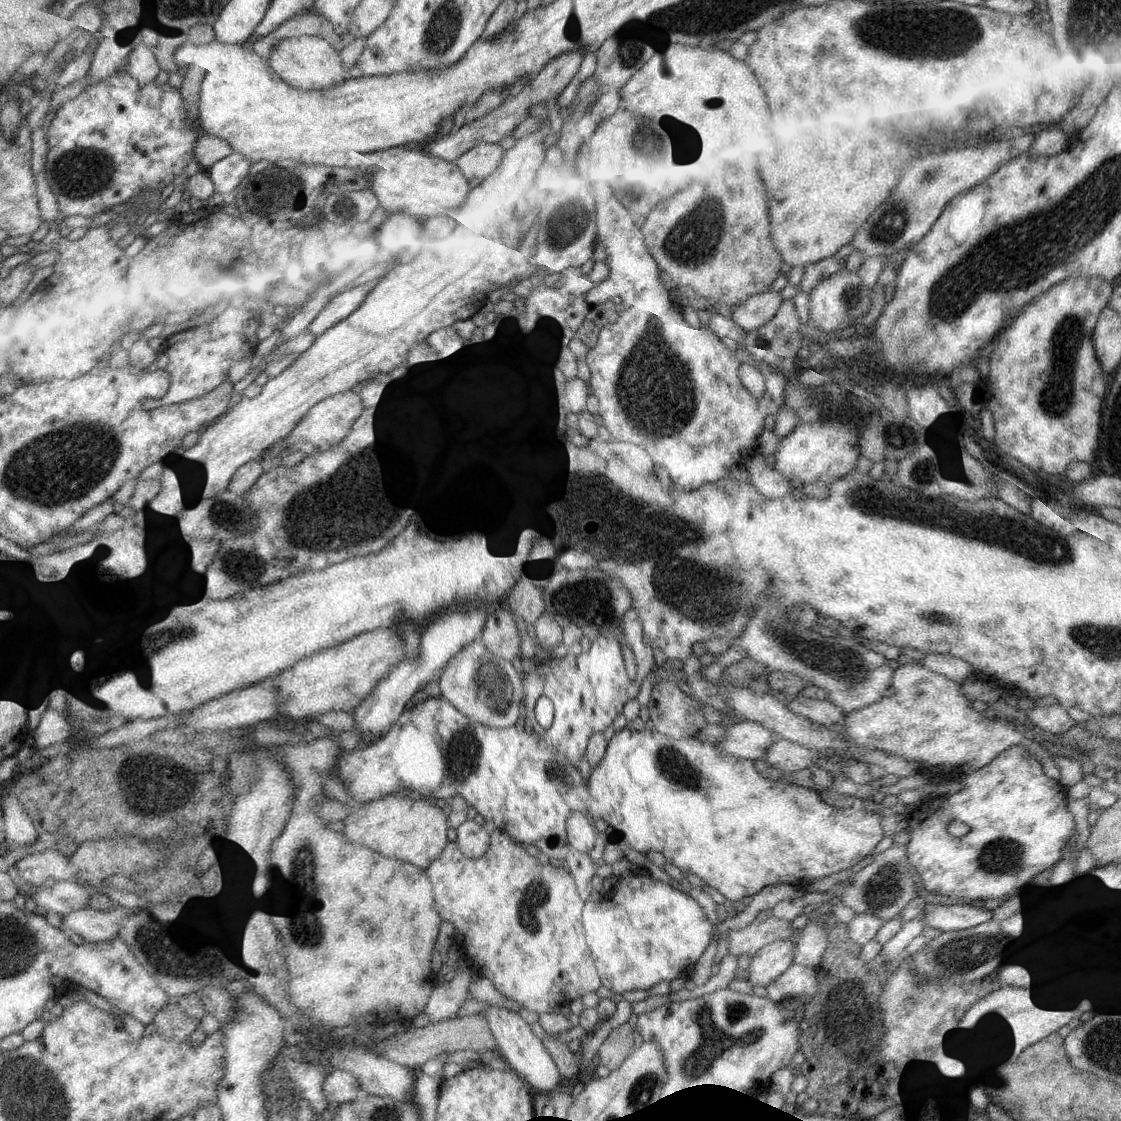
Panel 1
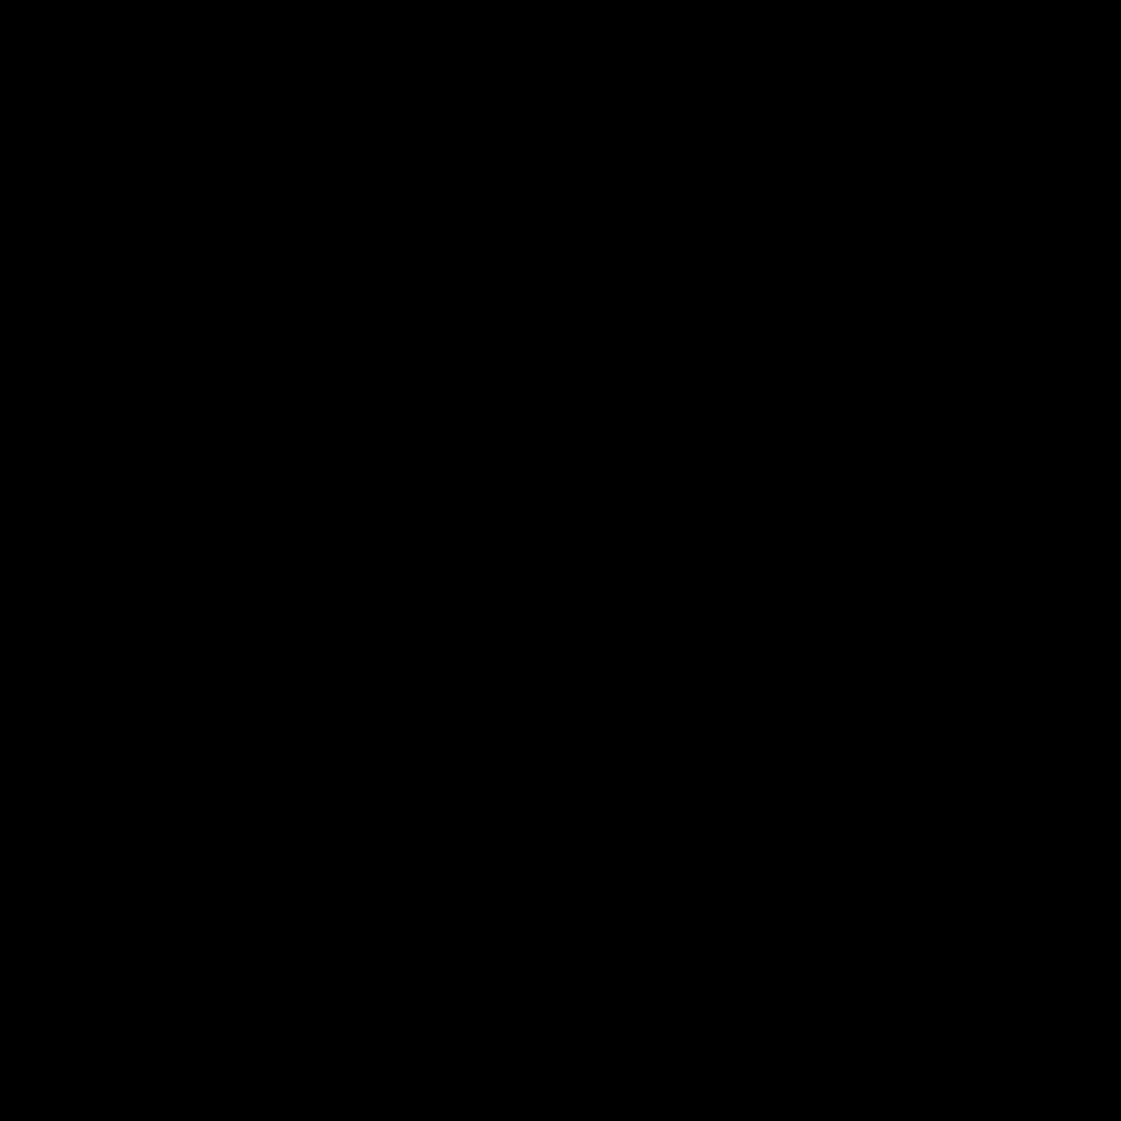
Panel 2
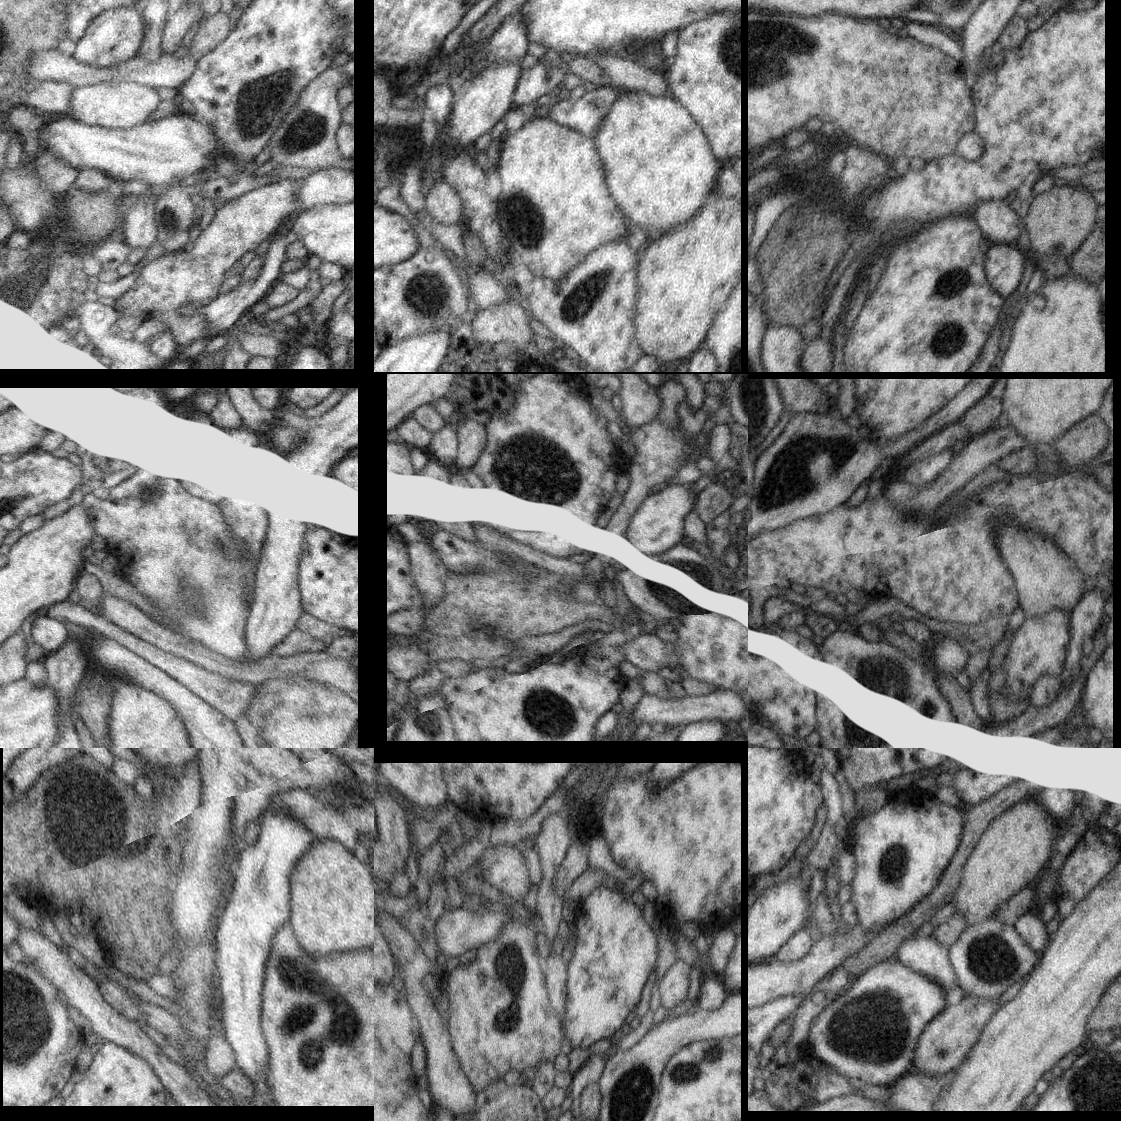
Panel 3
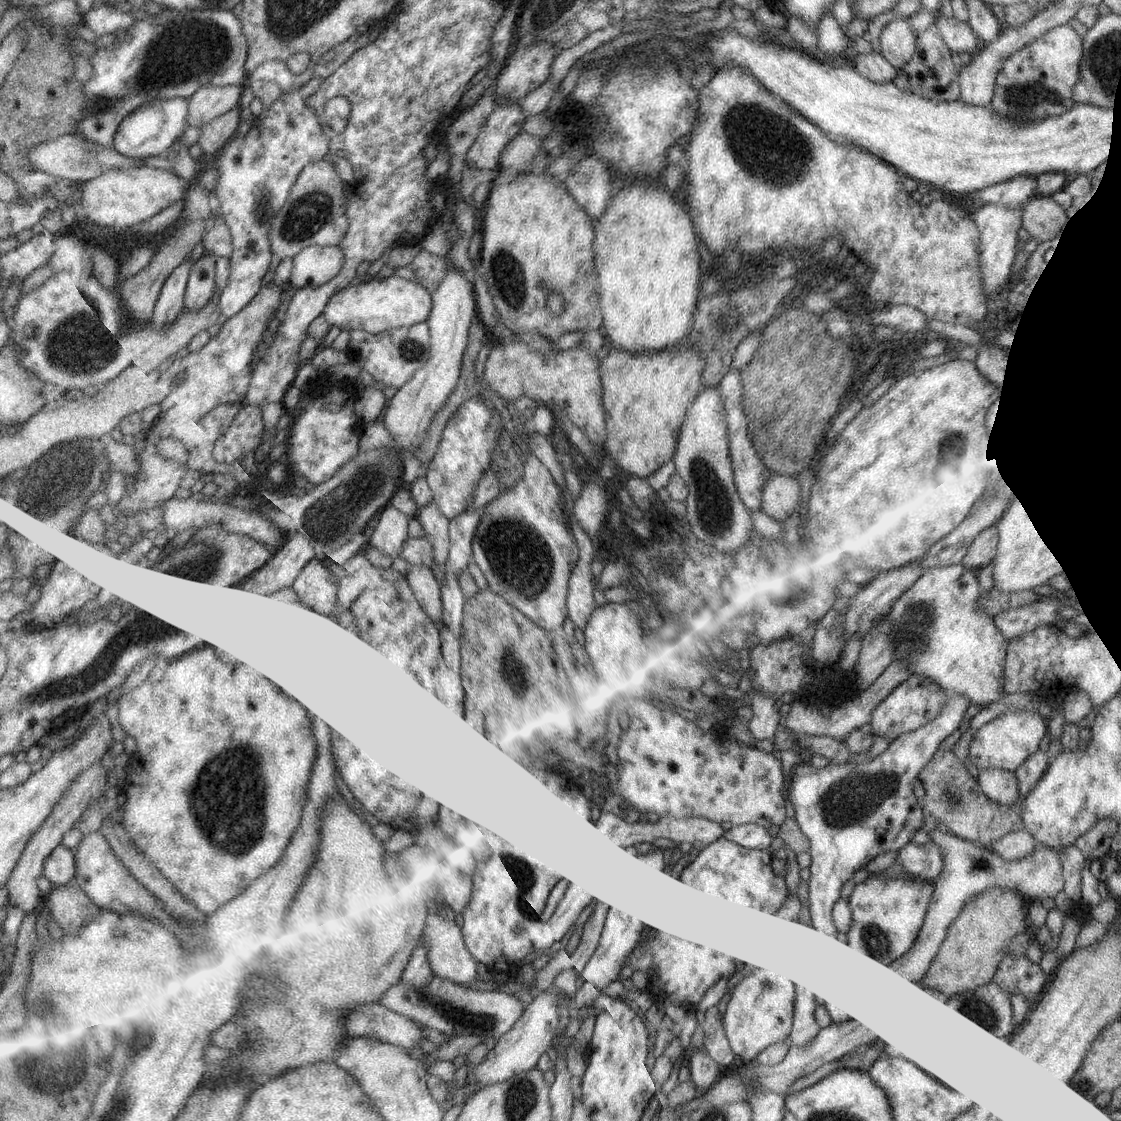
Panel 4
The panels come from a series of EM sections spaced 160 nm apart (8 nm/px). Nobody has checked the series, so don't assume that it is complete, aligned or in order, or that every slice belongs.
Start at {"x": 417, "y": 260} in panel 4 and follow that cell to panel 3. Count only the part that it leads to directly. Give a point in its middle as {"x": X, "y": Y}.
{"x": 443, "y": 203}

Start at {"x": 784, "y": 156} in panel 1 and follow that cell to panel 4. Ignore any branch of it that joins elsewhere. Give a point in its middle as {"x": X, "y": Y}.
{"x": 640, "y": 413}

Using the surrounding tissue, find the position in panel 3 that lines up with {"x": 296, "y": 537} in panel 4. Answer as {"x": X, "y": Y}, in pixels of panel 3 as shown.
{"x": 243, "y": 421}

